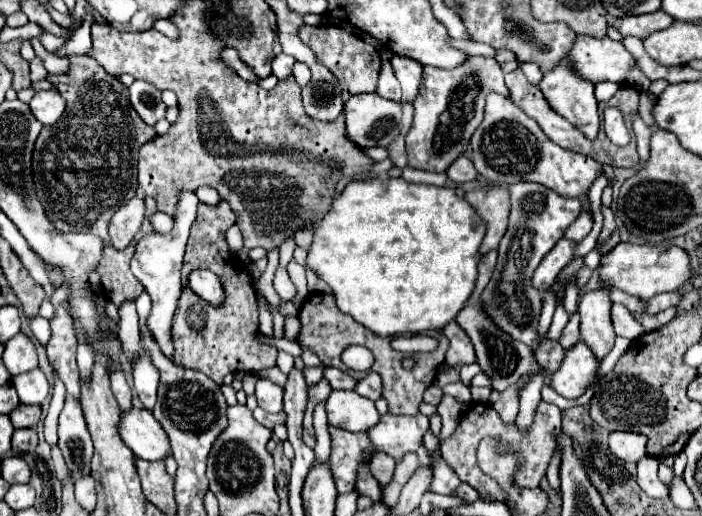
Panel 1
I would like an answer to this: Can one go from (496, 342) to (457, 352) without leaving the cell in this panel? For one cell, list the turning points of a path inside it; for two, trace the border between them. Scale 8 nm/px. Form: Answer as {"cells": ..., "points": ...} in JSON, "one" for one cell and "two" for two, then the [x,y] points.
{"cells":"two","points":[[455,320],[470,338],[476,352],[476,362]]}

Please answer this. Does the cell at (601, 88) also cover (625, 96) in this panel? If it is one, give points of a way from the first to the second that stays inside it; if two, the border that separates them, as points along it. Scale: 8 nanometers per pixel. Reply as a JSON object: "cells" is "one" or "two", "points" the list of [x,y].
{"cells":"two","points":[[599,102],[609,101],[616,94],[616,91],[619,89],[619,87]]}

